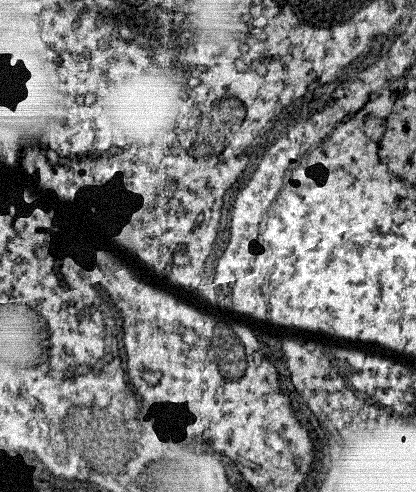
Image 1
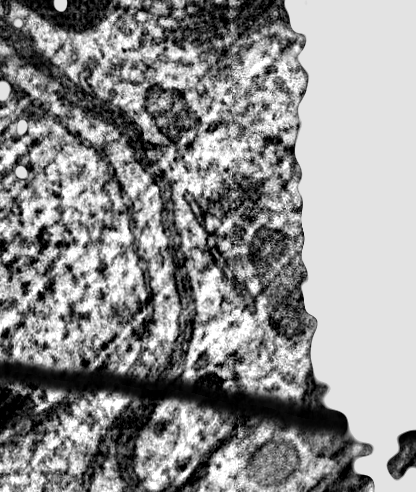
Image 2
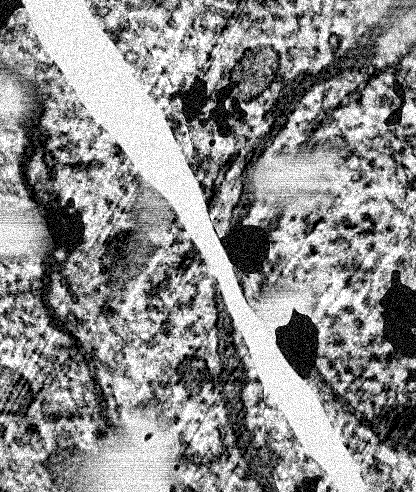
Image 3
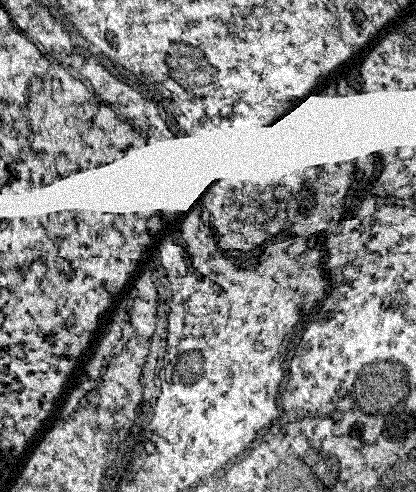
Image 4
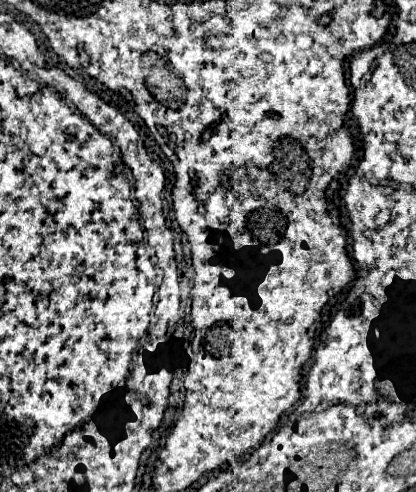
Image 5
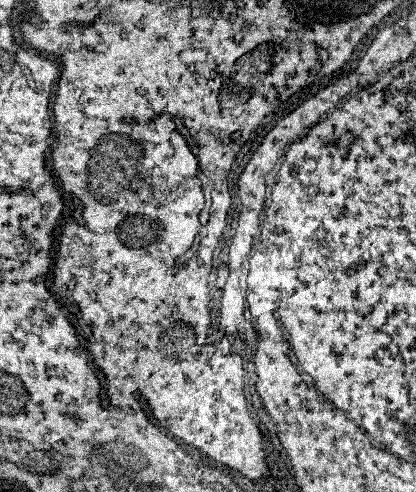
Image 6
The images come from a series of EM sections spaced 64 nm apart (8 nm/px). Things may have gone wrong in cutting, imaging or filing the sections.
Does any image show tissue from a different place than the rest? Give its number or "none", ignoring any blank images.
none

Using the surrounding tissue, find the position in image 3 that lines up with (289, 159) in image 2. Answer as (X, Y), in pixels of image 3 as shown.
(106, 170)

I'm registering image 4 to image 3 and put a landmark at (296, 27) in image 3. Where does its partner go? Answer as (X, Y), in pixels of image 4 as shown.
(150, 29)

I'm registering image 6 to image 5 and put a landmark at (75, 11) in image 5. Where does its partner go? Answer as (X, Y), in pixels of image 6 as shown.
(327, 20)

